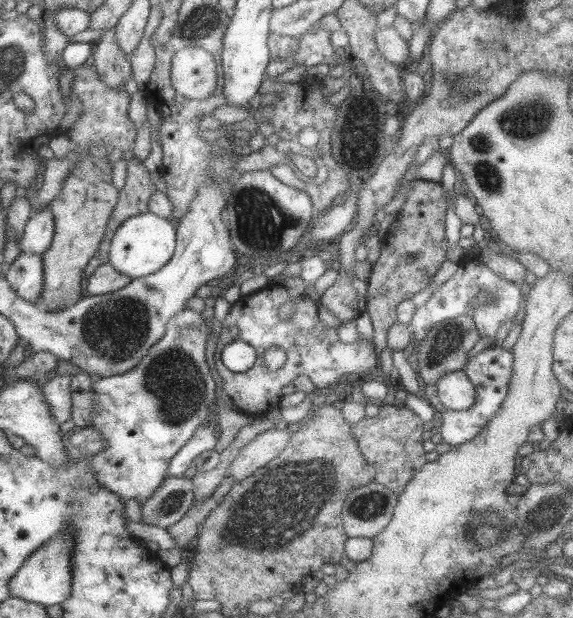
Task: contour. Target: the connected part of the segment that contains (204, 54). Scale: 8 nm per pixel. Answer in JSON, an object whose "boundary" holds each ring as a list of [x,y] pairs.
{"boundary":[[[186,48],[174,59],[174,86],[191,99],[207,99],[218,90],[220,64],[206,48]]]}

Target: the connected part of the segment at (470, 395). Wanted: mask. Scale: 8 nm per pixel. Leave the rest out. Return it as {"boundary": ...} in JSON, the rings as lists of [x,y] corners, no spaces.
{"boundary":[[[465,371],[441,374],[436,385],[438,398],[448,410],[463,411],[474,405],[476,392]]]}

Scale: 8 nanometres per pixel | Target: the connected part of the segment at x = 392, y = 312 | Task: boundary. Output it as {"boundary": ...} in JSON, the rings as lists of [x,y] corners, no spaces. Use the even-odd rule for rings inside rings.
{"boundary":[[[416,179],[408,183],[406,203],[398,212],[398,229],[385,238],[383,251],[373,267],[368,292],[368,312],[375,325],[378,354],[389,348],[389,334],[398,321],[398,304],[426,289],[446,260],[446,190],[440,183]],[[418,228],[418,230],[410,230]]]}

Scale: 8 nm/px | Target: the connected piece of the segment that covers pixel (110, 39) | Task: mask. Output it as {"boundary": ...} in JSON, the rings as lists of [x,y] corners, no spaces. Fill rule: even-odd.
{"boundary":[[[113,28],[106,32],[102,39],[96,43],[96,66],[102,79],[112,87],[131,87],[134,90],[134,68],[128,53],[121,46],[118,39],[118,29]]]}

